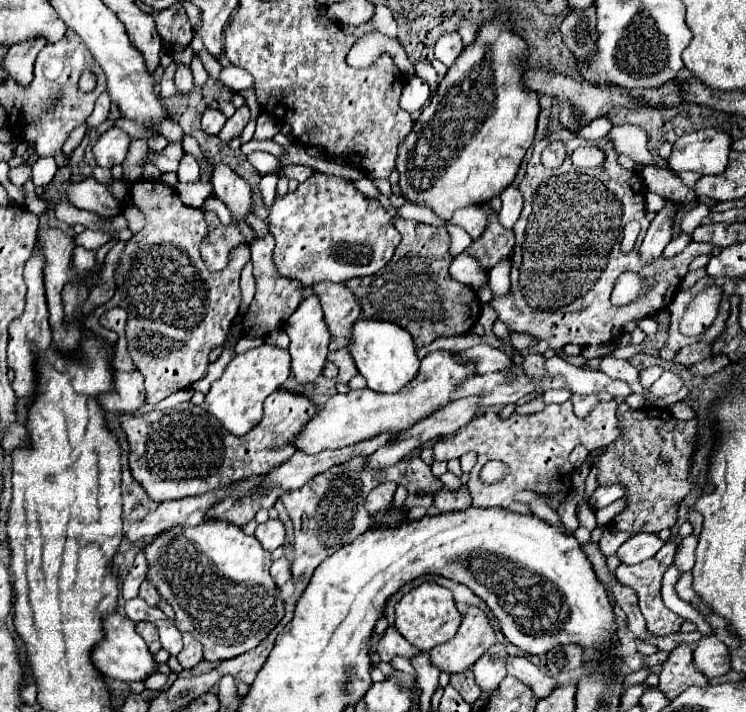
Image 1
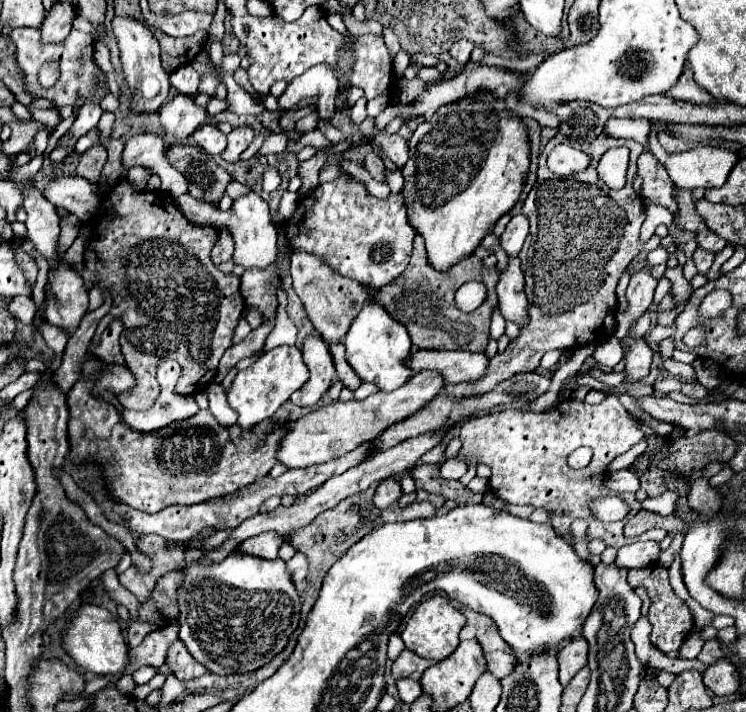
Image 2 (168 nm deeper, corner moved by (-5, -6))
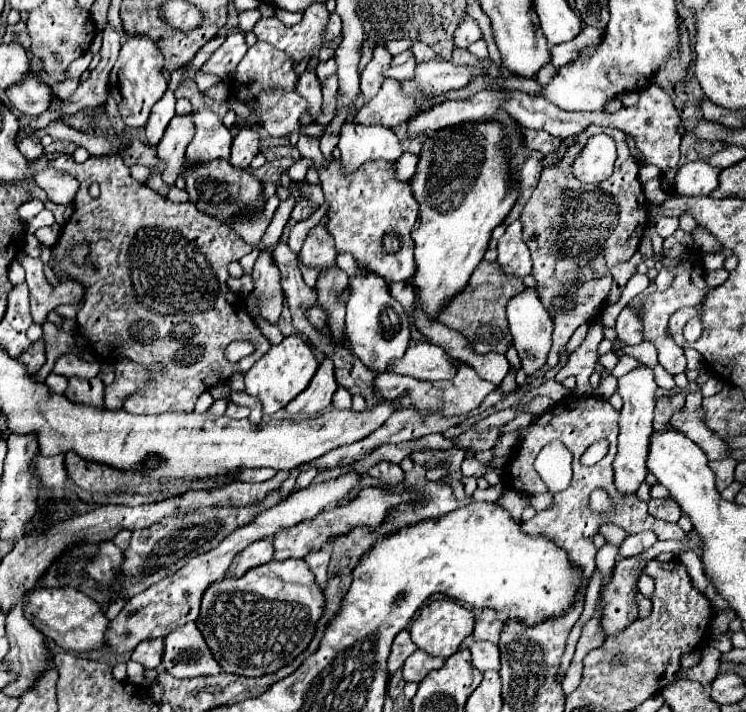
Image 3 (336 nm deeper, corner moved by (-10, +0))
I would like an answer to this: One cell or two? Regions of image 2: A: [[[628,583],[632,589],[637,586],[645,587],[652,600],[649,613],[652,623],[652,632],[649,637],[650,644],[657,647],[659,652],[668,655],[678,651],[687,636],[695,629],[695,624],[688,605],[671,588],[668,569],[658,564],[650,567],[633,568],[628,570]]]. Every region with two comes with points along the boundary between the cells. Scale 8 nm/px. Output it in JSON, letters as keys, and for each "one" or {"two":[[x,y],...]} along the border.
{"A":"one"}

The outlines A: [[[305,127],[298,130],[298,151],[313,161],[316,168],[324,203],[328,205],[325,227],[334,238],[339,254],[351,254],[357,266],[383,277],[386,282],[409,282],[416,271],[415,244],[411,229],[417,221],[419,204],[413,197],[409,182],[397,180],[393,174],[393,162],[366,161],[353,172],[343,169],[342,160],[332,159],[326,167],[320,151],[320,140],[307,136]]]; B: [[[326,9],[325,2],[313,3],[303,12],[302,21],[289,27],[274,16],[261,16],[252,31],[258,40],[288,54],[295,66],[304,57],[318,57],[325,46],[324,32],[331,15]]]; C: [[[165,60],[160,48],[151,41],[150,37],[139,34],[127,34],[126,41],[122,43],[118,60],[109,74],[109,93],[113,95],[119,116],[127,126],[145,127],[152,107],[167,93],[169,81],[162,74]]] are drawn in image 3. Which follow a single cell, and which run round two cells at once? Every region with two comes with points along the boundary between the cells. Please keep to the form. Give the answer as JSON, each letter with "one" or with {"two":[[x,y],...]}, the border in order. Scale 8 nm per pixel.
{"A":"one","B":"one","C":"one"}

